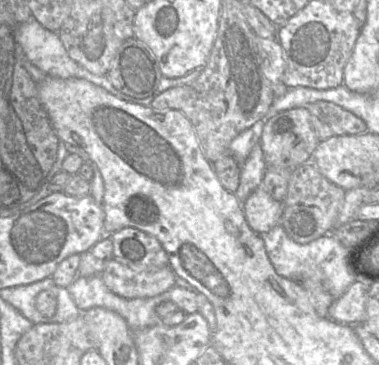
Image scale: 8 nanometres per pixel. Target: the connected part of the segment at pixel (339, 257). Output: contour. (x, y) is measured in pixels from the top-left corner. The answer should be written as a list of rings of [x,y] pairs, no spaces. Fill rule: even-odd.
[[[277,224],[267,233],[259,234],[264,242],[268,258],[276,273],[284,278],[302,282],[306,279],[323,282],[334,299],[339,298],[359,277],[346,265],[348,248],[330,234],[309,243],[293,241],[284,228]]]

